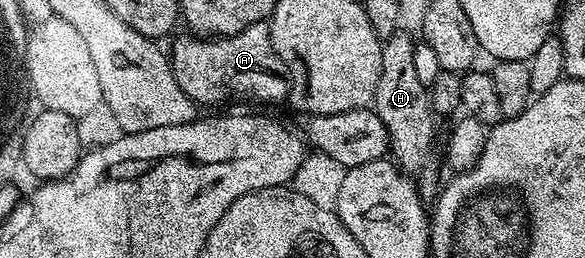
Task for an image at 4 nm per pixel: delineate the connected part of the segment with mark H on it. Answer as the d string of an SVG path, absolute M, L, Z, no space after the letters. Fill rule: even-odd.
M399 32L385 39L382 44L380 60L380 80L376 84L376 92L372 109L384 120L390 137L389 153L399 170L414 176L432 154L430 145L434 142L434 121L436 115L430 106L428 88L420 84L416 77L416 67L412 64L412 52L416 45L405 32Z

